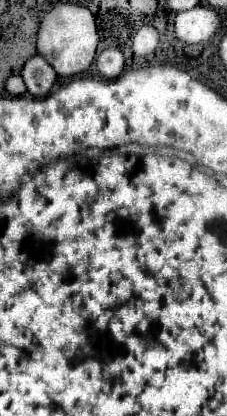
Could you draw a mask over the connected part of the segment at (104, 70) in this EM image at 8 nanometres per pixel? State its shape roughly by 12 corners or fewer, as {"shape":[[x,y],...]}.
{"shape":[[104,49],[96,67],[104,79],[116,79],[124,69],[124,55]]}

